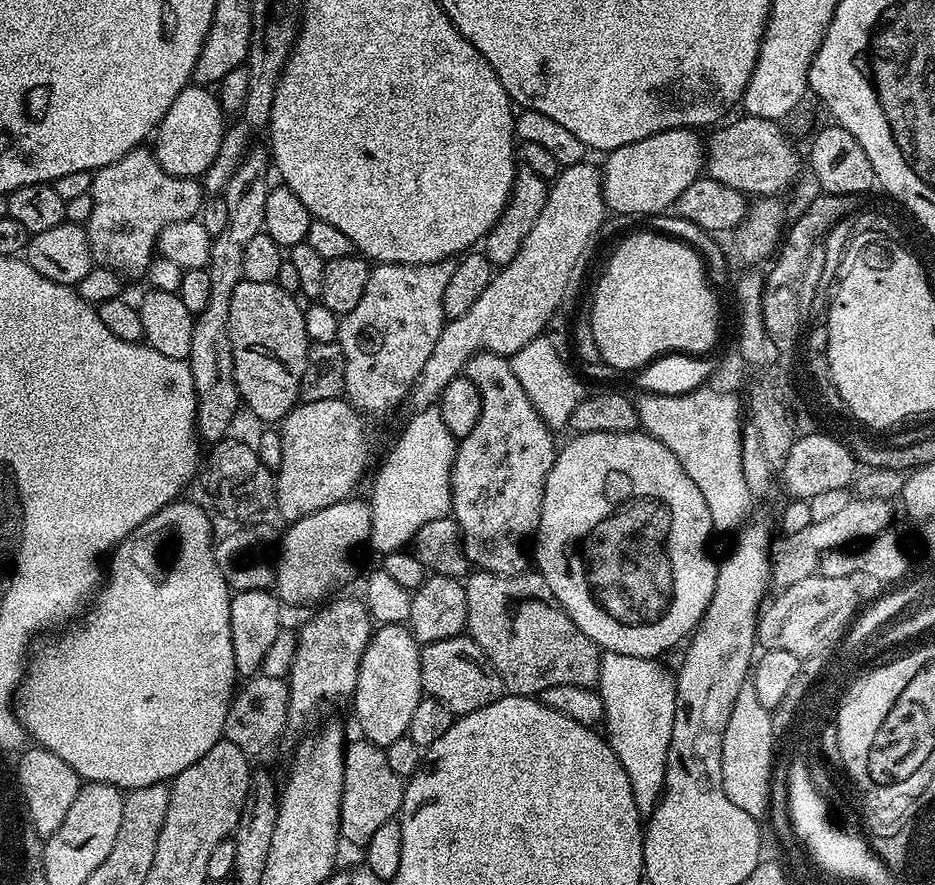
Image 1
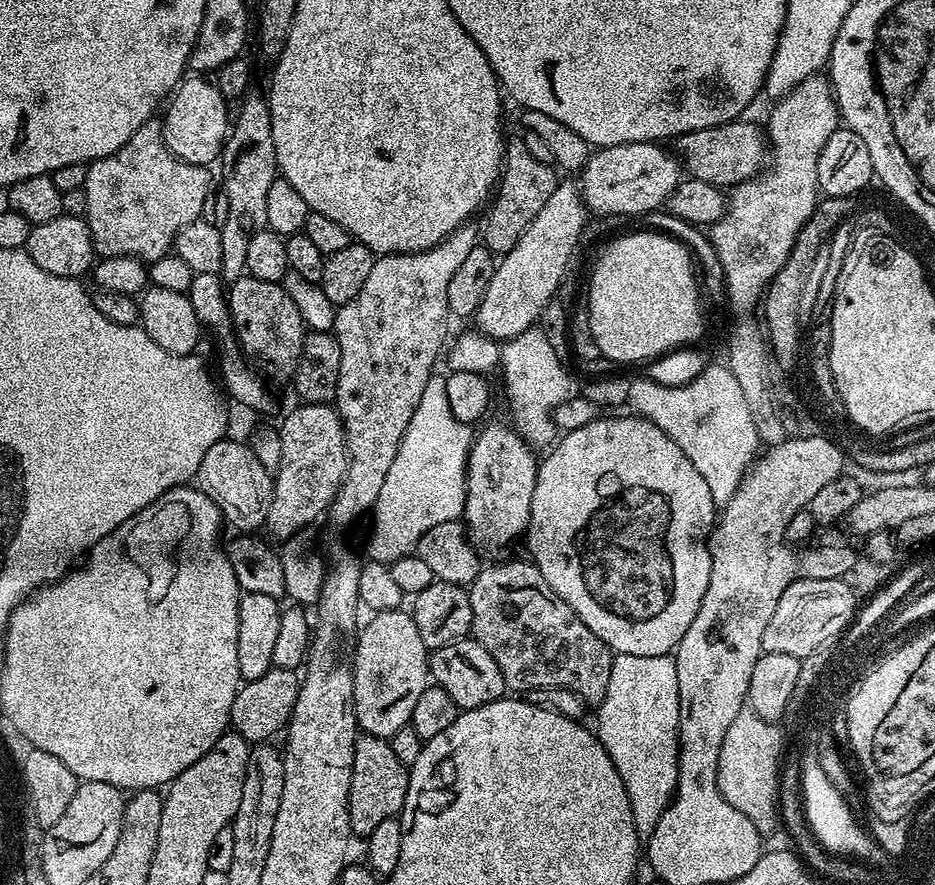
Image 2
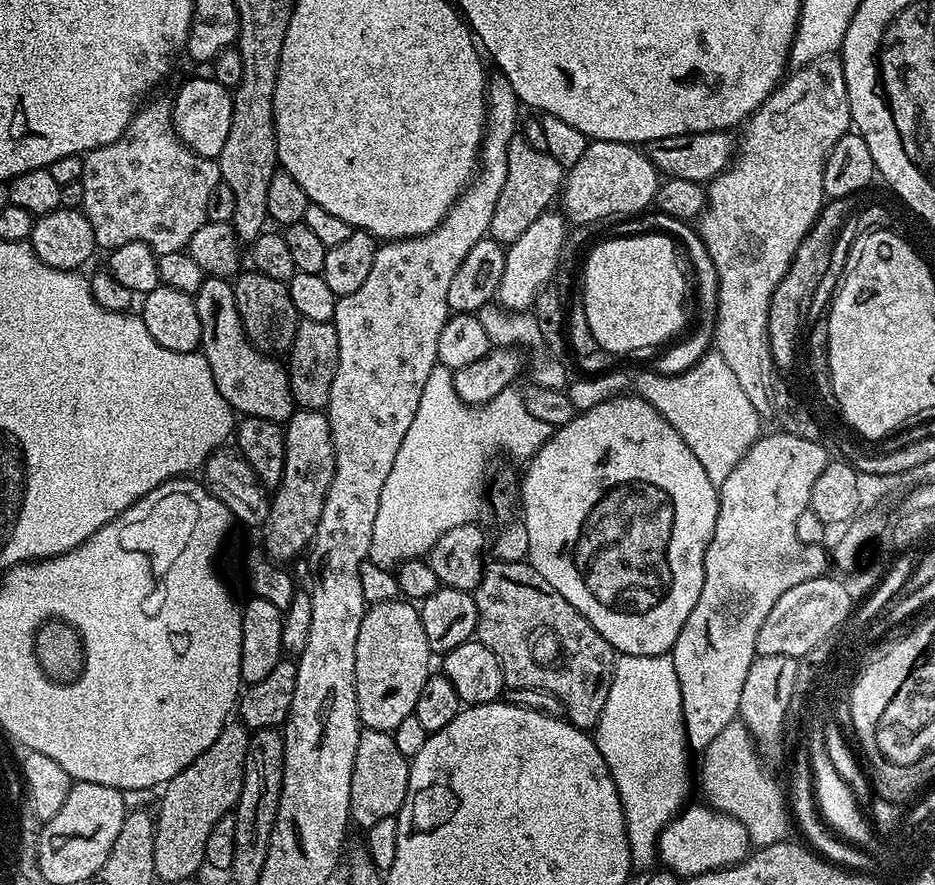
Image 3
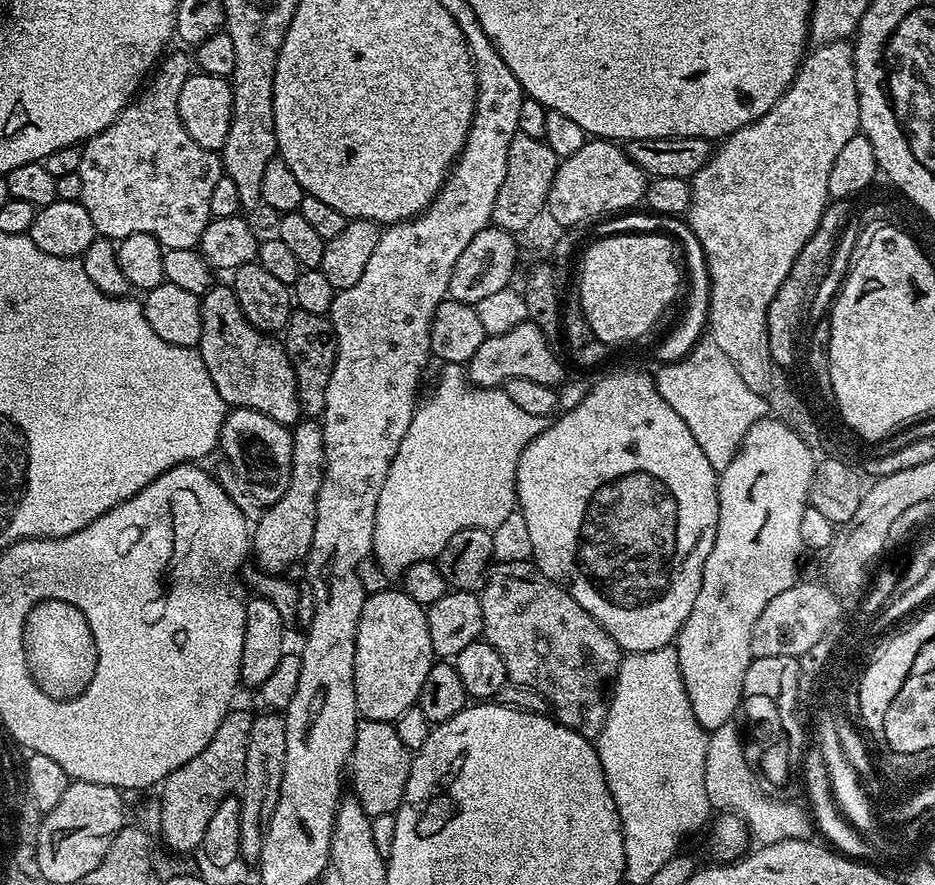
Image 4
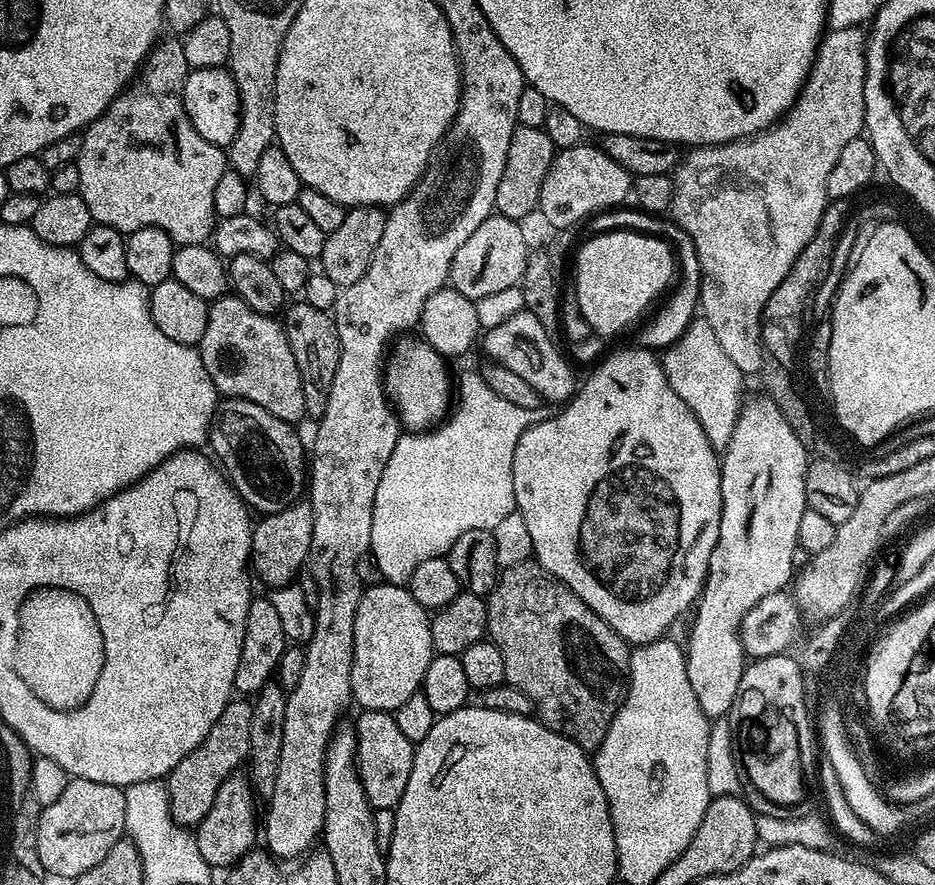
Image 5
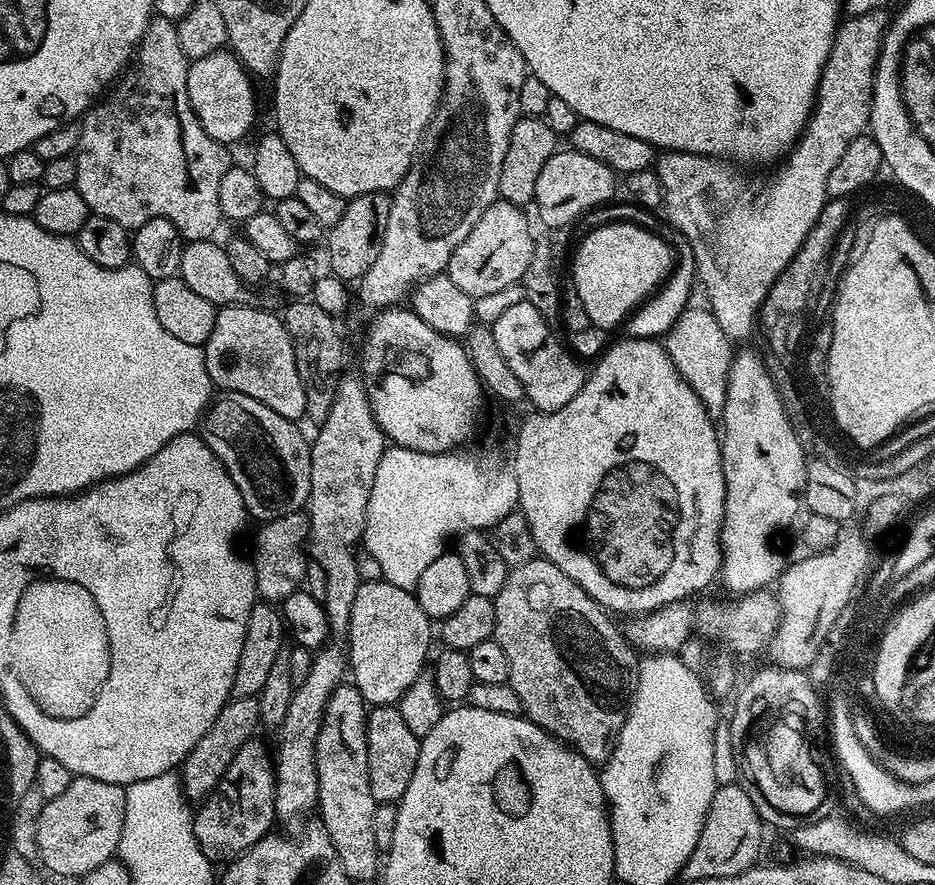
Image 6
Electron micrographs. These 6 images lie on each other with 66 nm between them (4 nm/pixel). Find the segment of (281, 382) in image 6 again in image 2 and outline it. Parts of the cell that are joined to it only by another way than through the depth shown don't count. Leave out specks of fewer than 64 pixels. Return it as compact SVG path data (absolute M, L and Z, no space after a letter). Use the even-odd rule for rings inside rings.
M215 272L195 273L190 282L190 290L186 294L190 298L190 306L194 306L194 314L198 314L201 325L207 331L209 328L220 339L220 376L224 379L225 388L223 391L229 397L232 395L242 407L249 408L252 412L268 412L272 408L272 396L264 389L265 381L257 375L253 365L240 351L240 346L237 344L232 330L232 315L228 313L226 292L223 287L220 289L220 284L222 285L221 277Z

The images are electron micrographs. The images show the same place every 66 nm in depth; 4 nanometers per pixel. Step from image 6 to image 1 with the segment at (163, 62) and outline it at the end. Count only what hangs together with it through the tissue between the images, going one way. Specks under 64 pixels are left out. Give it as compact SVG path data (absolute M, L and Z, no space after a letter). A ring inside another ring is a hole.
M141 146L130 150L130 154L118 158L118 162L110 162L110 166L102 166L92 173L92 209L86 225L92 258L99 267L109 268L125 277L143 277L153 256L157 255L156 243L162 230L179 220L193 219L202 207L201 181L166 174L166 170L162 170L156 161L155 151L148 149L147 152L146 149Z

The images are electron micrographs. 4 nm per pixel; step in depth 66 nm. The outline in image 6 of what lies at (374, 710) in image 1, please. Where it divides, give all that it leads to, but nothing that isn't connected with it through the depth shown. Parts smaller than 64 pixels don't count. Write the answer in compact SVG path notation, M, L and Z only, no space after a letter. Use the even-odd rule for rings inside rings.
M383 578L361 582L358 594L354 594L354 606L350 609L350 622L346 633L346 641L348 640L346 660L350 665L351 683L355 684L362 694L364 703L369 706L399 705L402 694L410 690L410 686L422 675L429 663L430 653L433 651L432 636L434 640L433 621L424 613L422 606L409 589L394 586Z

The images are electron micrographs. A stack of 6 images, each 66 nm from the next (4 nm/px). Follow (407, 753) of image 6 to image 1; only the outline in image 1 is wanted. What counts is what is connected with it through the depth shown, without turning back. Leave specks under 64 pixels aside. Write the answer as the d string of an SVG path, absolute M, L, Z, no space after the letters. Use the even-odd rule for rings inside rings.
M363 738L344 749L344 781L340 811L340 839L345 845L363 846L385 822L397 819L404 801L405 777L394 774L394 766L386 762L384 749Z

